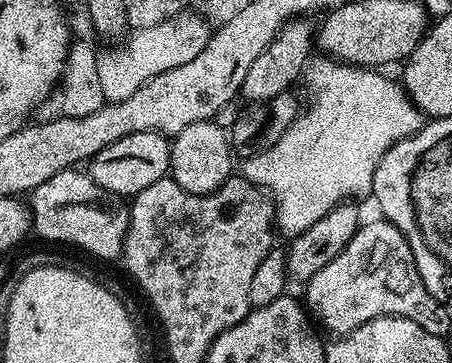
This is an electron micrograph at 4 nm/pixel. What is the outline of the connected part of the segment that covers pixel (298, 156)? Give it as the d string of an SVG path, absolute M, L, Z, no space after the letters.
M335 58L313 59L309 63L303 77L302 84L308 87L312 97L303 109L301 115L266 150L257 156L247 157L243 161L242 174L250 182L265 189L276 205L275 227L285 232L288 238L302 234L318 222L334 206L351 201L352 196L368 196L372 191L372 179L378 162L388 150L394 147L399 140L412 136L418 129L424 127L426 117L419 108L413 104L403 83L383 76L383 71L370 68L357 68L347 62Z

